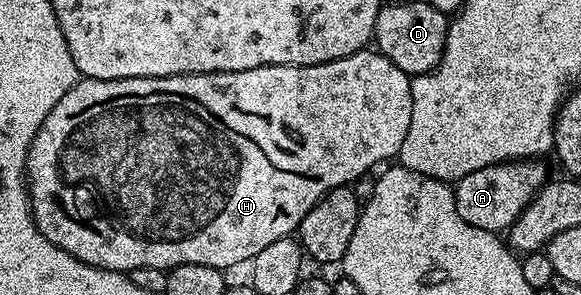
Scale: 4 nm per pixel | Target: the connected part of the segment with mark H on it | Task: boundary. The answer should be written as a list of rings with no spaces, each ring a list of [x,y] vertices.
[[[379,50],[355,52],[346,58],[338,58],[334,62],[322,62],[321,64],[311,64],[310,66],[271,64],[270,66],[258,66],[254,70],[238,70],[237,72],[195,72],[185,76],[139,76],[138,78],[126,78],[125,80],[90,80],[81,78],[77,80],[75,86],[69,92],[62,94],[62,98],[54,106],[54,110],[50,110],[50,114],[46,114],[46,122],[42,122],[38,134],[34,134],[34,142],[28,151],[28,157],[24,163],[24,171],[26,173],[28,195],[32,201],[32,217],[41,234],[50,242],[54,242],[54,246],[66,250],[66,254],[70,254],[90,266],[105,268],[111,272],[127,274],[138,270],[138,266],[154,266],[155,268],[171,270],[183,264],[197,264],[198,266],[229,270],[228,268],[234,267],[235,264],[247,265],[260,250],[270,246],[272,242],[277,242],[277,240],[284,237],[291,237],[299,229],[302,218],[306,218],[308,211],[330,190],[351,186],[360,174],[373,171],[376,168],[375,164],[381,163],[380,165],[383,165],[388,162],[383,162],[383,160],[388,160],[391,156],[392,159],[399,157],[402,150],[402,141],[406,139],[406,130],[410,130],[410,110],[414,110],[412,82],[413,77],[407,76],[402,70],[398,70],[398,66],[394,66],[394,62],[390,62],[390,58],[383,56]]]

